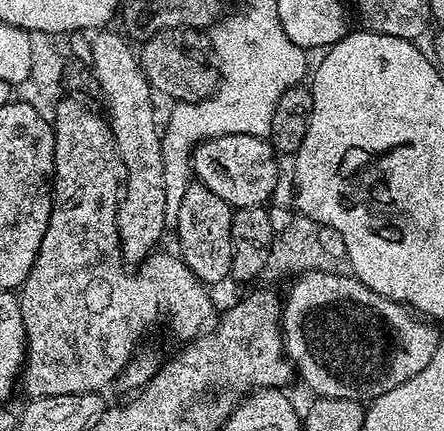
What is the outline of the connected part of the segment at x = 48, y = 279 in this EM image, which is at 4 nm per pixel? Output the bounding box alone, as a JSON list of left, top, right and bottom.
[17,98,215,400]

